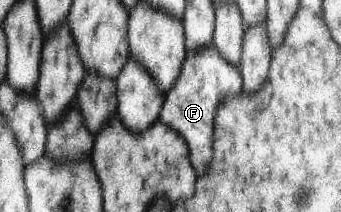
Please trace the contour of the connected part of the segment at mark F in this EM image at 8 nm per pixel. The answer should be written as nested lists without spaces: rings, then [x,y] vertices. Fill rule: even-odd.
[[[210,45],[190,50],[174,87],[163,95],[159,120],[185,137],[189,144],[194,171],[198,178],[208,170],[213,156],[213,134],[218,106],[226,98],[238,98],[244,91],[244,80],[239,67],[226,61],[218,50]]]

